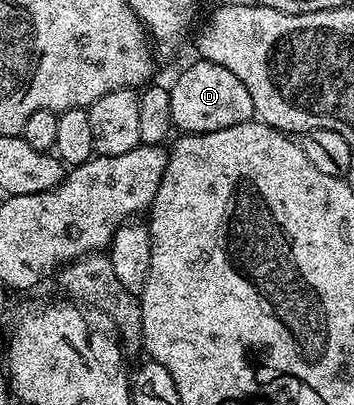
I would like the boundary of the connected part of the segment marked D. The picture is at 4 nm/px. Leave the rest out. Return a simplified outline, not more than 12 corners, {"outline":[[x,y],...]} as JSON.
{"outline":[[194,59],[169,86],[174,129],[220,131],[254,117],[244,83]]}

